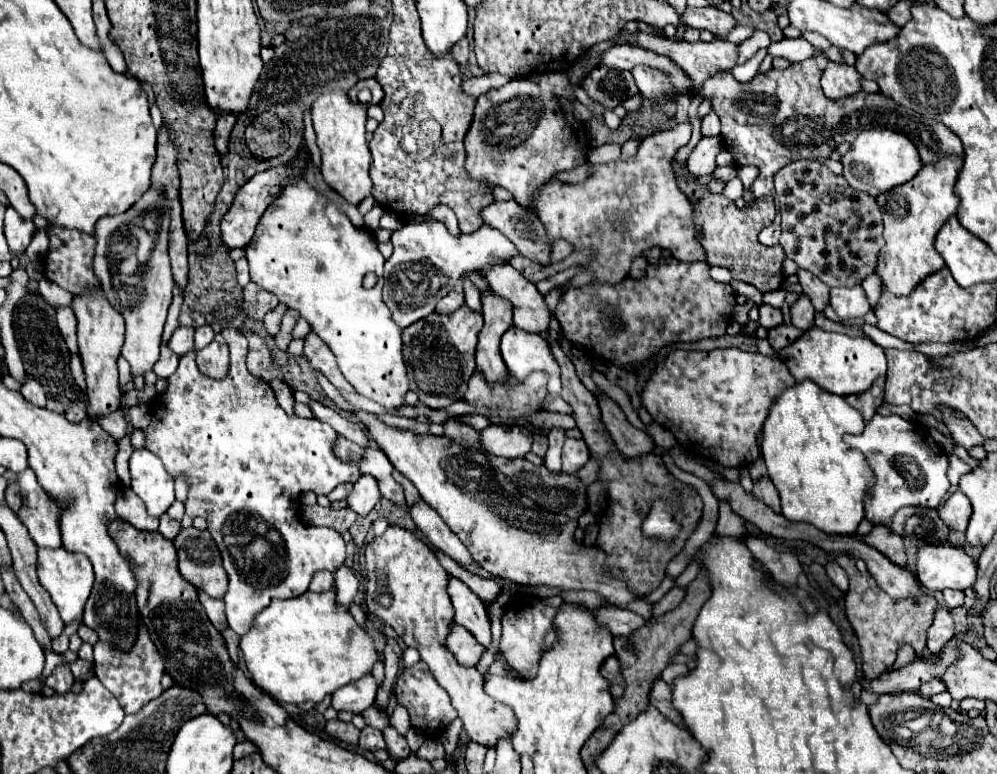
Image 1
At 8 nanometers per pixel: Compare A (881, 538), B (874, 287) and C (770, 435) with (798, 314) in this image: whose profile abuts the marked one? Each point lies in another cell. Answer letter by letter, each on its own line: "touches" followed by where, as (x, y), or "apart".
A: apart
B: apart
C: apart

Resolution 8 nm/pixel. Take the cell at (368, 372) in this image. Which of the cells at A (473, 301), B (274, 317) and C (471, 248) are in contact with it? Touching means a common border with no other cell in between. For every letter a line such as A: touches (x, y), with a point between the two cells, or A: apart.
A: apart
B: touches (284, 304)
C: touches (384, 300)

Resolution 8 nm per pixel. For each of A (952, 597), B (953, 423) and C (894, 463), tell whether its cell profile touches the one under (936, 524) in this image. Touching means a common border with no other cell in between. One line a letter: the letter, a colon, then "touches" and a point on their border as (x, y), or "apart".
A: apart
B: apart
C: touches (910, 506)

